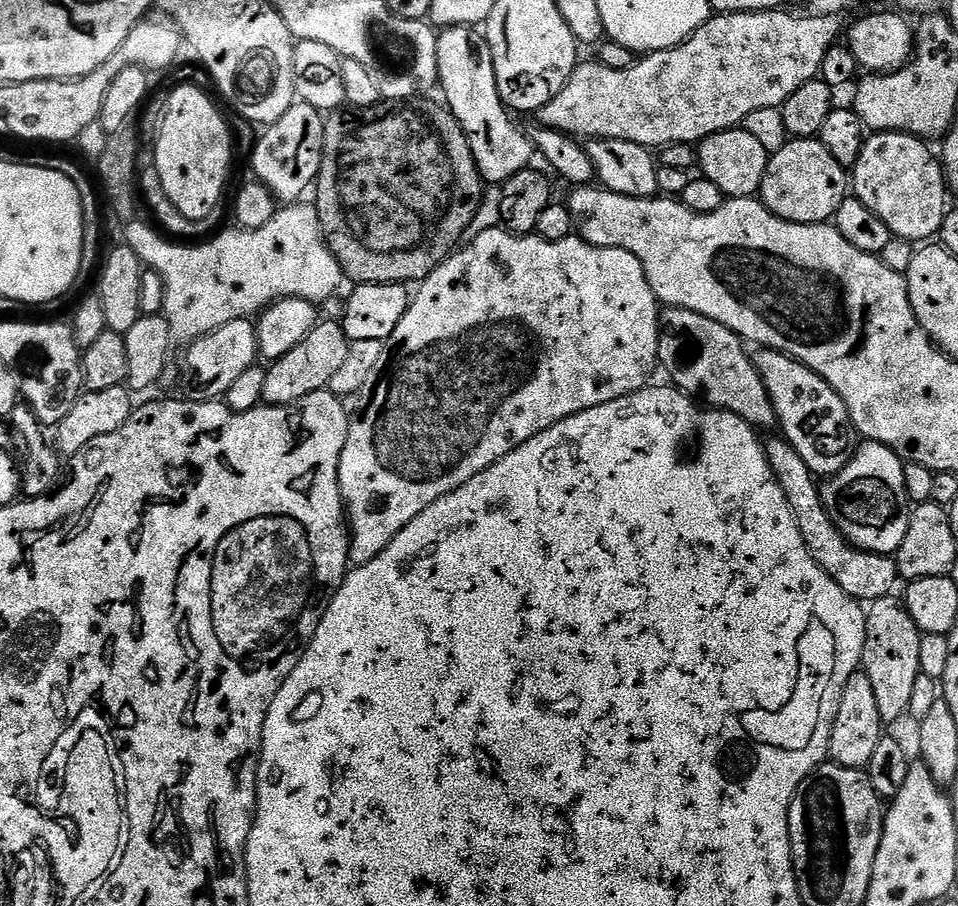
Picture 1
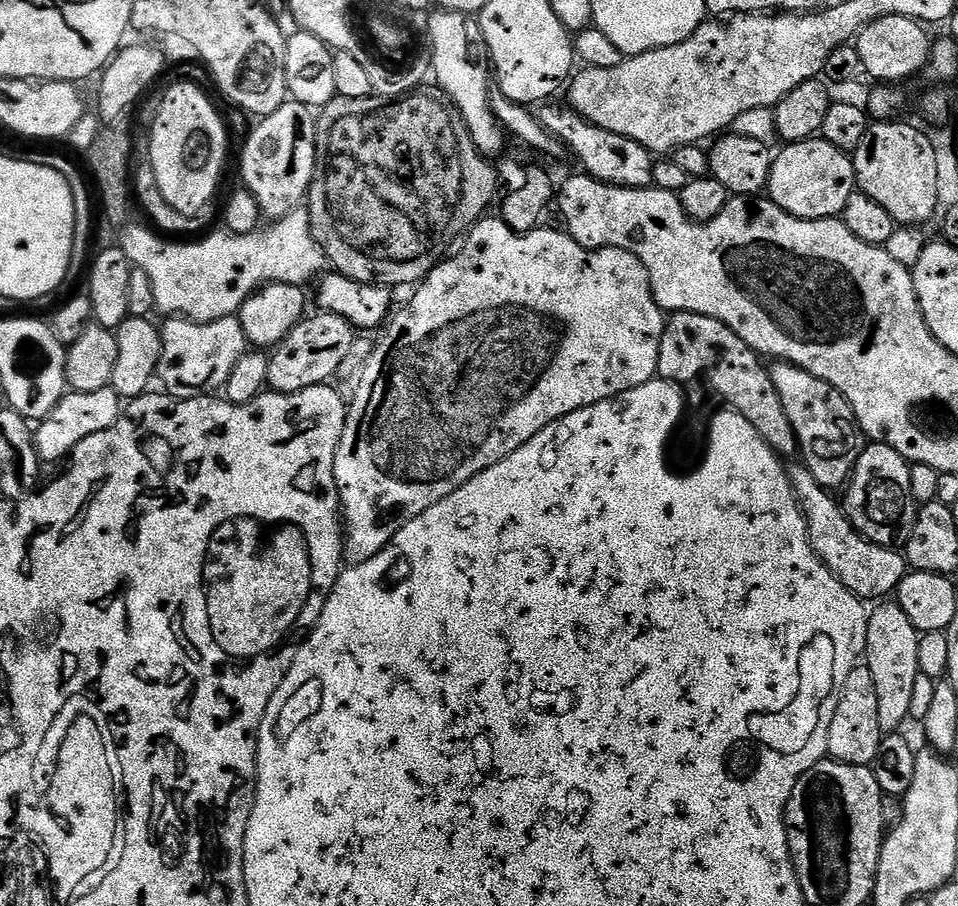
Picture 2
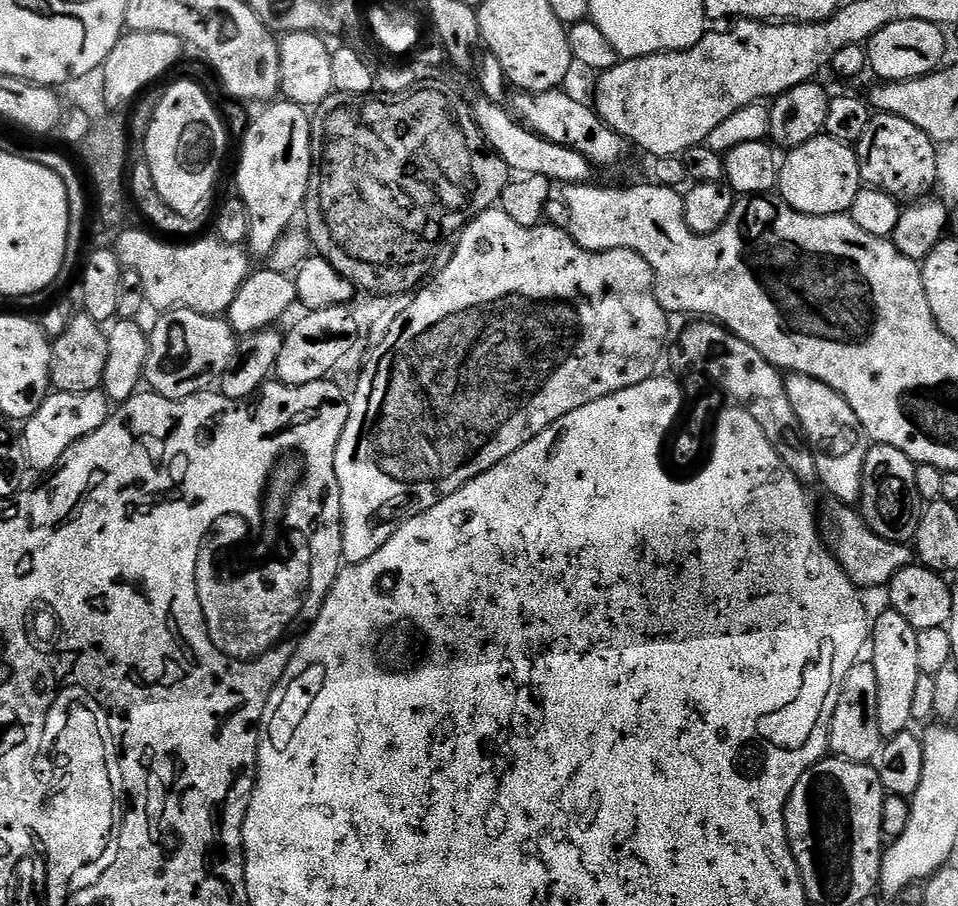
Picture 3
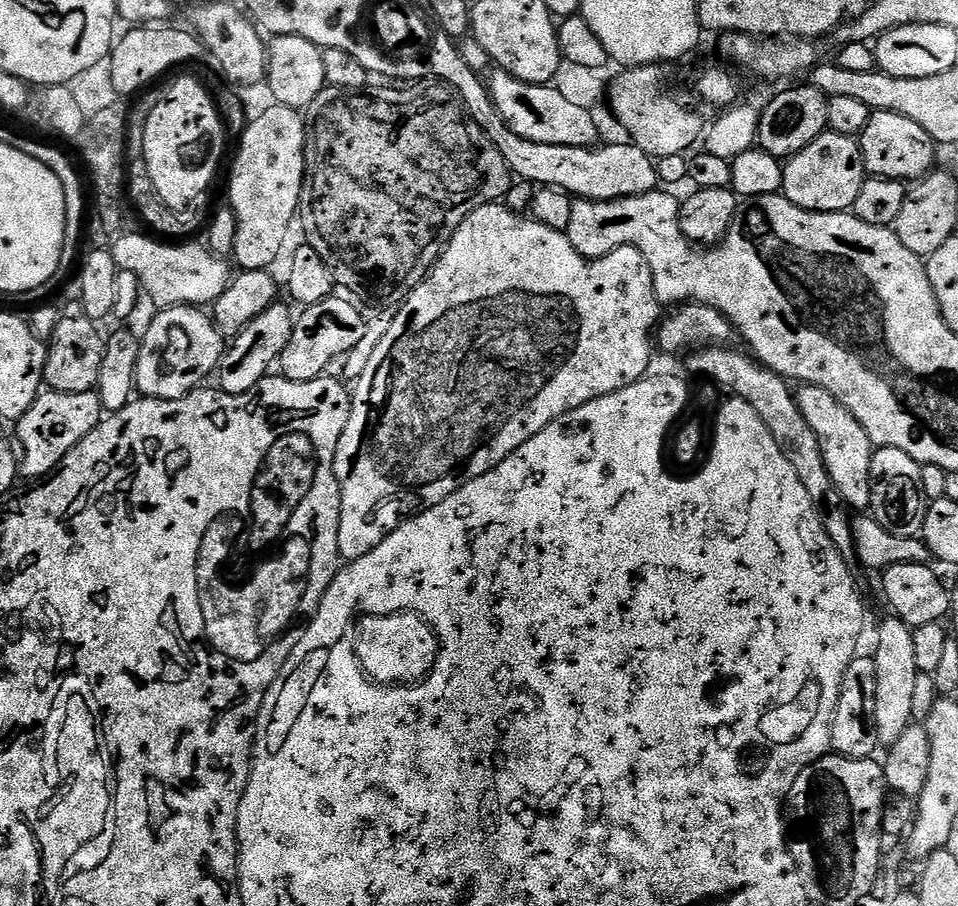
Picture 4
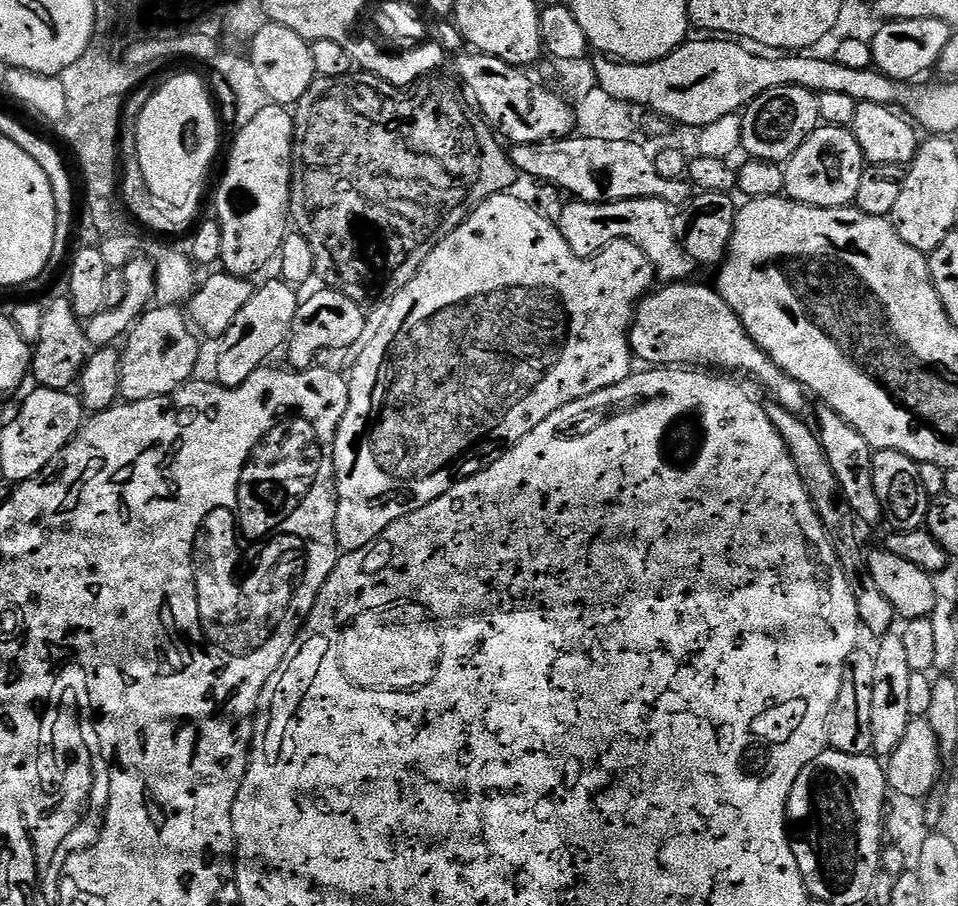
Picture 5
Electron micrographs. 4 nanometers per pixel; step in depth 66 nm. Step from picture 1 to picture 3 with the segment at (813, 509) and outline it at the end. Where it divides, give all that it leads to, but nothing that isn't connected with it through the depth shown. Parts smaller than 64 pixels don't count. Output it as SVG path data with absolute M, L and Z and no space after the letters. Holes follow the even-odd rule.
M839 502L831 506L832 512L826 513L819 521L820 534L832 557L842 566L842 570L857 589L883 589L902 570L913 567L914 552L908 544L895 544L874 534L874 530L870 530L870 526L855 507Z

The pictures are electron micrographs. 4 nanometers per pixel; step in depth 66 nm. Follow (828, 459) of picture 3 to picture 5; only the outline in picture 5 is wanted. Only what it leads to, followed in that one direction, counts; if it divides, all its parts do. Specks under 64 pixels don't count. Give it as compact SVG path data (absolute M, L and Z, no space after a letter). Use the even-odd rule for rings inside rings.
M823 406L817 409L814 424L818 429L820 445L826 458L830 460L830 467L834 470L834 478L838 478L838 486L842 494L846 494L857 520L865 525L876 523L879 525L882 517L878 494L874 494L872 473L874 449L868 445L866 438L862 438L862 434L858 434L858 430L854 430L854 426L850 426L850 422L846 422L837 412Z

